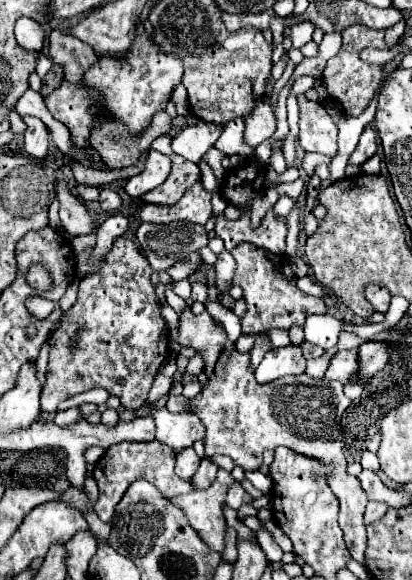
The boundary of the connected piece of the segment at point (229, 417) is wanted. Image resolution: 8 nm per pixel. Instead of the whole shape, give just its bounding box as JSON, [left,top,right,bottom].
[166,317,368,563]

